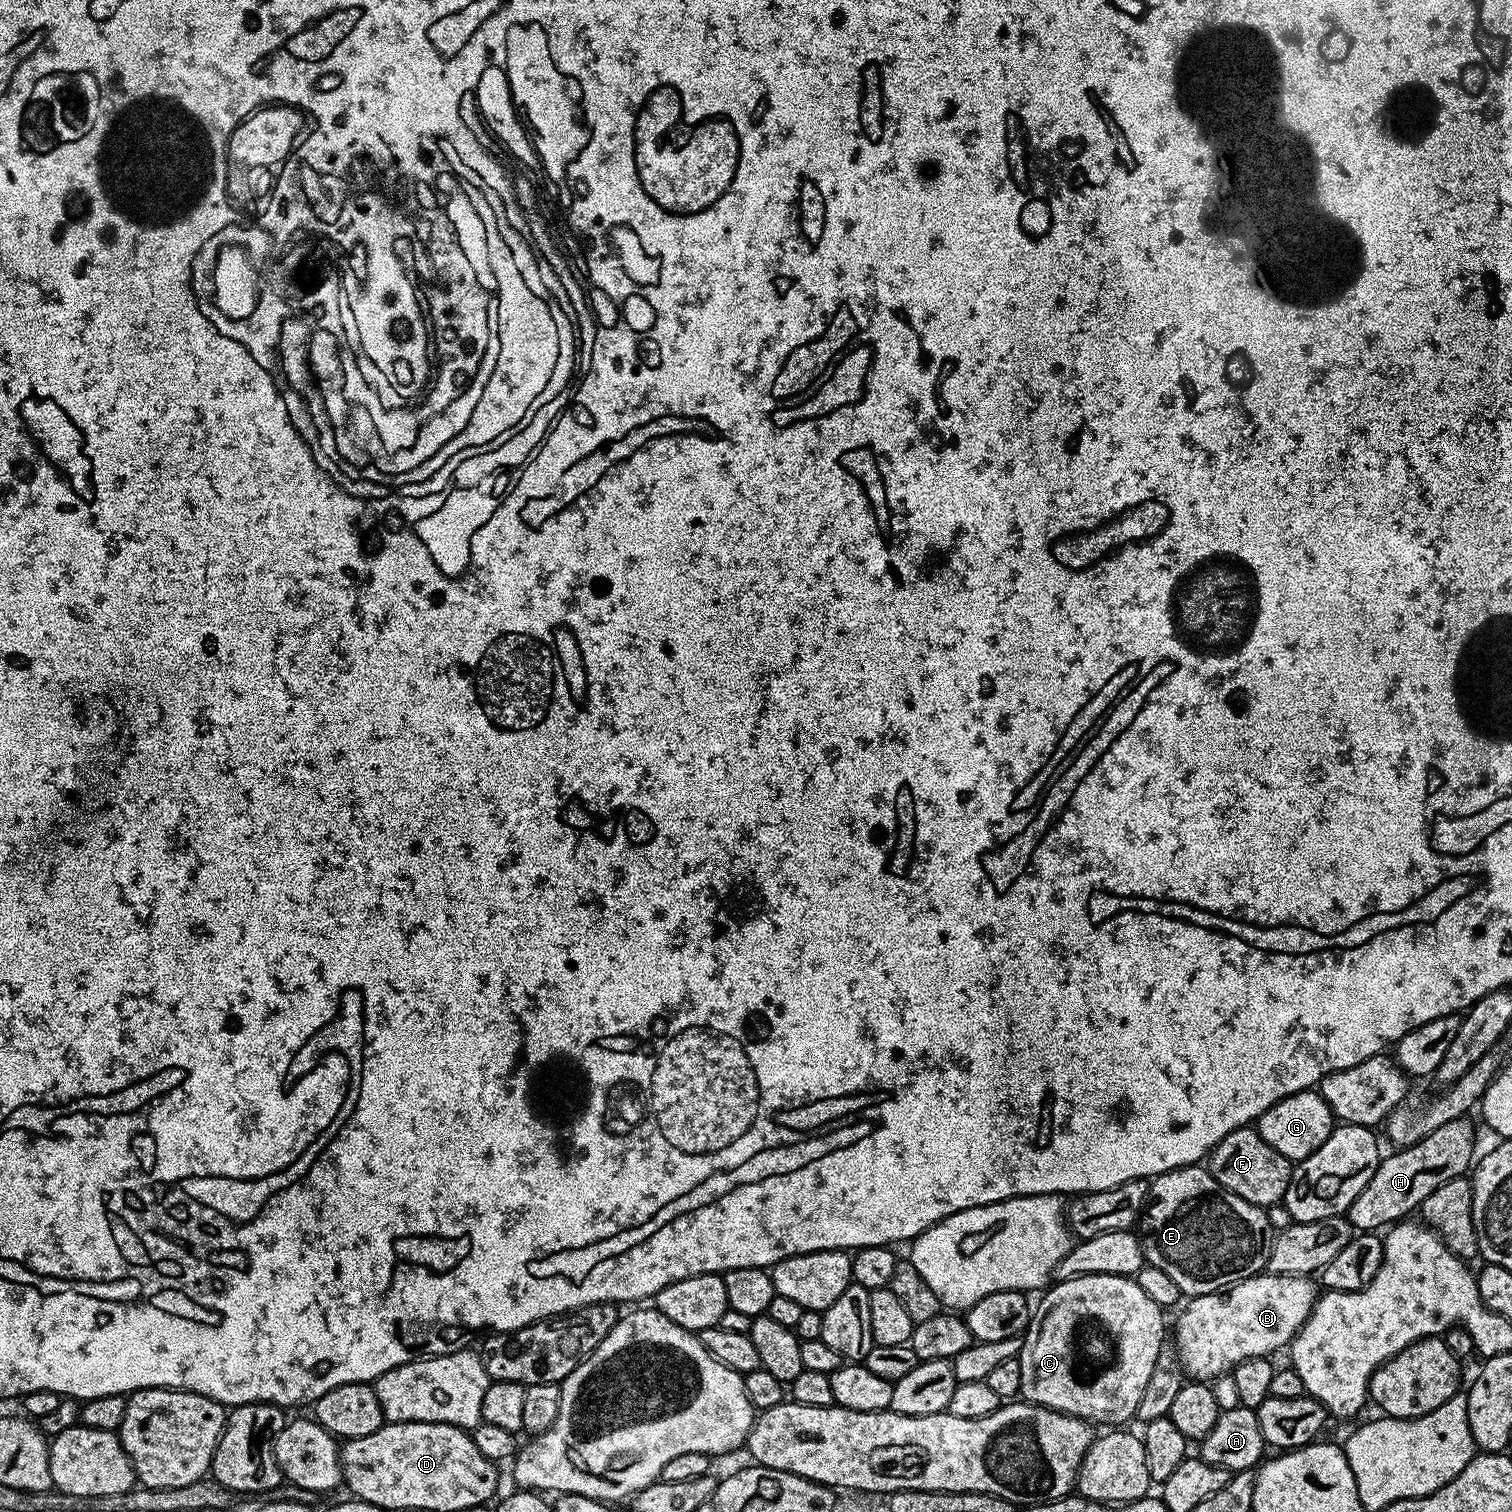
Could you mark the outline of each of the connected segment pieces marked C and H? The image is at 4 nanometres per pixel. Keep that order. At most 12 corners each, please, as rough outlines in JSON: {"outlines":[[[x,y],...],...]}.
{"outlines":[[[1135,1279],[1053,1283],[1019,1399],[1127,1425],[1165,1347]],[[1472,1124],[1385,1155],[1346,1215],[1357,1233],[1411,1217],[1473,1163]]]}

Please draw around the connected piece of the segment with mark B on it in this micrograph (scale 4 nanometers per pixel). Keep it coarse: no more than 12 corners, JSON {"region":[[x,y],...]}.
{"region":[[1257,1274],[1179,1309],[1174,1355],[1211,1382],[1287,1349],[1311,1275]]}

